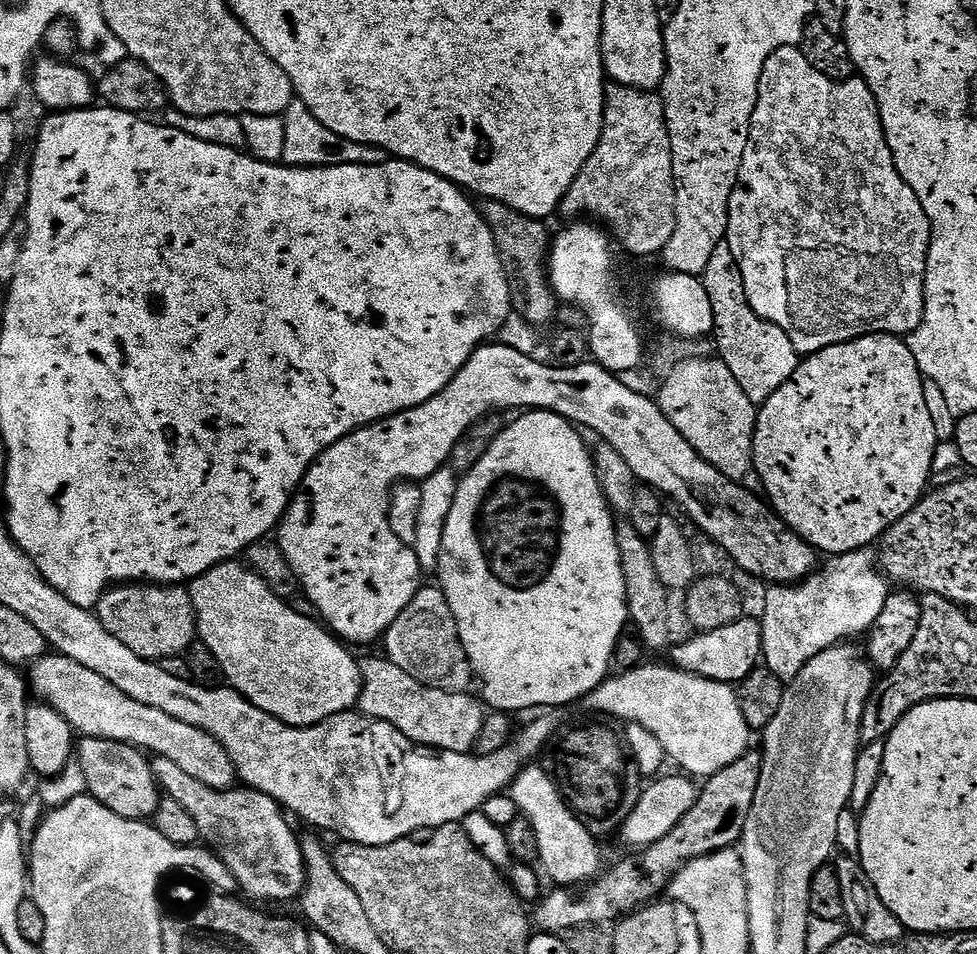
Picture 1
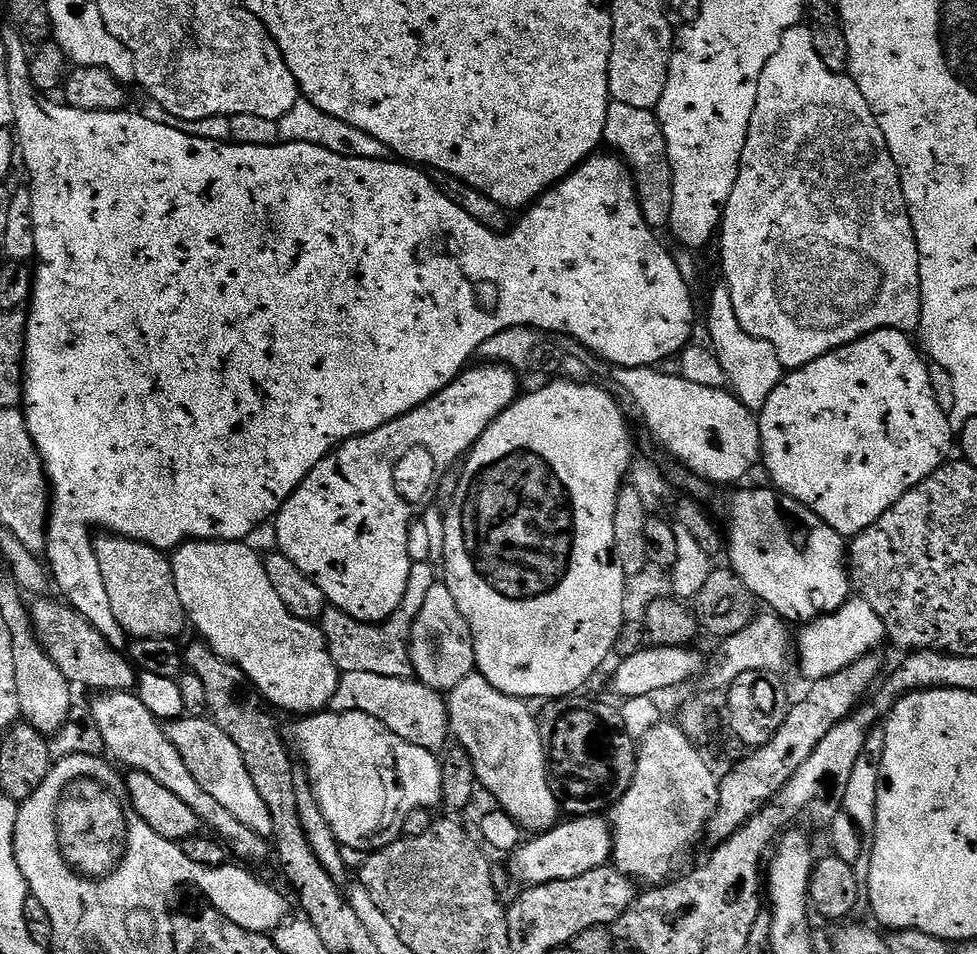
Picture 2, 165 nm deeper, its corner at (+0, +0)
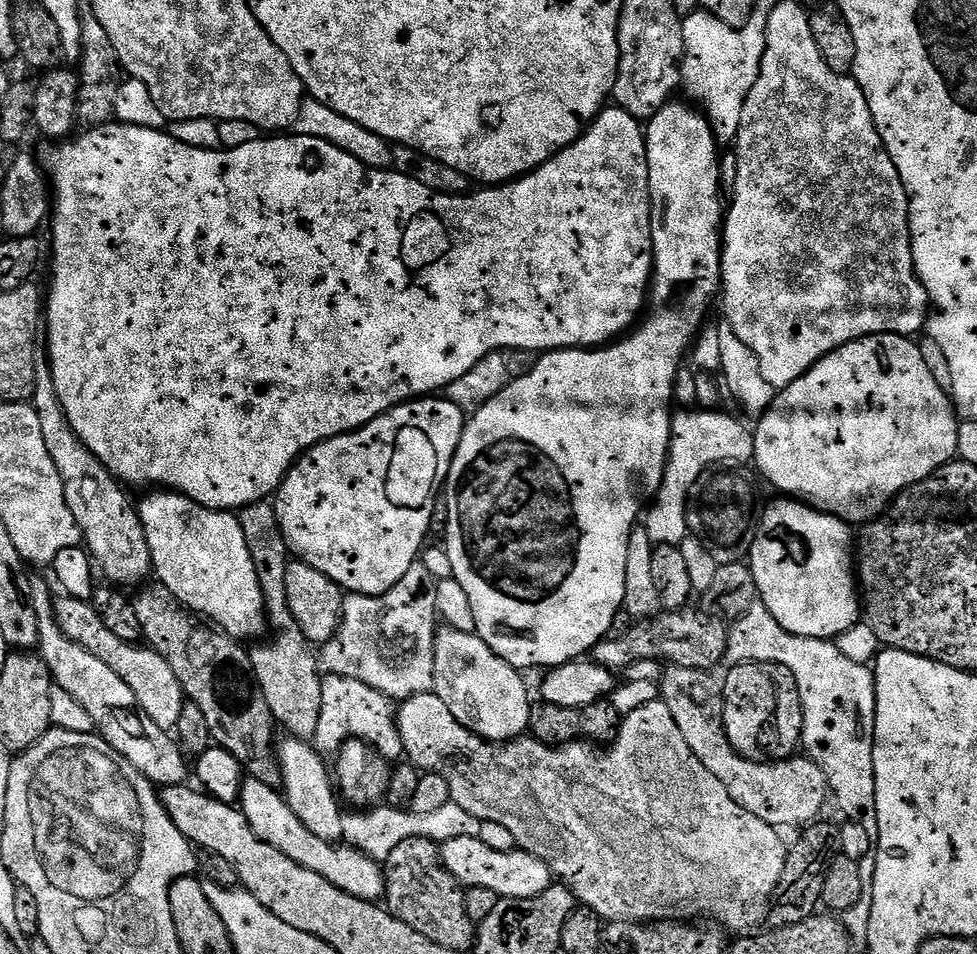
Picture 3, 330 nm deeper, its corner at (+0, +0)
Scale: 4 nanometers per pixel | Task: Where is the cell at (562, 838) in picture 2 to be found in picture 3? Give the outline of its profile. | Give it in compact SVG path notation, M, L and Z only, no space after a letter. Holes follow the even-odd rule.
M479 837L454 838L453 841L444 842L440 858L444 869L465 889L494 890L494 894L505 900L529 900L551 888L554 883L546 862L534 858L534 854L519 850L490 850L490 846L486 846L486 842Z

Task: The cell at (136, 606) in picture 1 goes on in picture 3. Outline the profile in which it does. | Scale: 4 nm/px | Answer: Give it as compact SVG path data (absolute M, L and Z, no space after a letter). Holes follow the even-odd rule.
M41 354L38 358L36 385L30 403L36 408L39 421L42 422L47 449L53 455L54 464L61 475L66 502L81 528L89 557L99 571L100 568L104 571L108 579L105 581L109 585L124 590L139 589L145 583L143 580L153 575L154 569L150 542L146 542L146 530L140 521L137 505L134 500L132 504L131 498L124 493L125 485L108 472L106 466L102 466L100 459L78 438L74 426L70 426L62 398L58 398L58 386L54 386L52 359L47 354Z

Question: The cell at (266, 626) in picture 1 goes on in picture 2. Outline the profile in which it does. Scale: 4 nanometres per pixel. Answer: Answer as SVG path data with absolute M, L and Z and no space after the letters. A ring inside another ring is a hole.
M190 540L171 553L174 582L178 586L178 598L182 598L187 623L200 631L199 639L223 660L237 664L273 709L300 712L296 714L325 711L340 681L340 668L334 658L330 658L319 627L311 620L290 614L286 606L282 606L282 598L274 594L274 586L266 574L261 553L256 553L250 545L238 540Z

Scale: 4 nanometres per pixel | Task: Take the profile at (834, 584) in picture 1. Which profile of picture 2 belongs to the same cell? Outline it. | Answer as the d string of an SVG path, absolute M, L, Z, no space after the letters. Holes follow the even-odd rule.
M850 598L841 608L819 616L817 620L807 621L803 625L800 637L795 637L794 648L800 651L800 672L805 681L830 678L830 674L838 674L838 670L846 670L863 656L873 653L880 643L885 643L882 618L874 614L870 602L859 598Z

